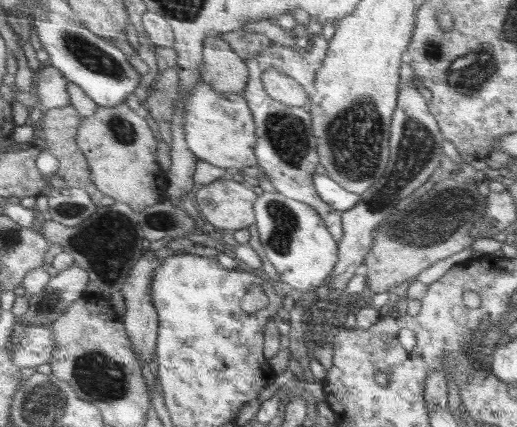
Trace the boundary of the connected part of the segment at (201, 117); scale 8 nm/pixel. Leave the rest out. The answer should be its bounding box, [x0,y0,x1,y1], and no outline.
[183,81,257,168]

